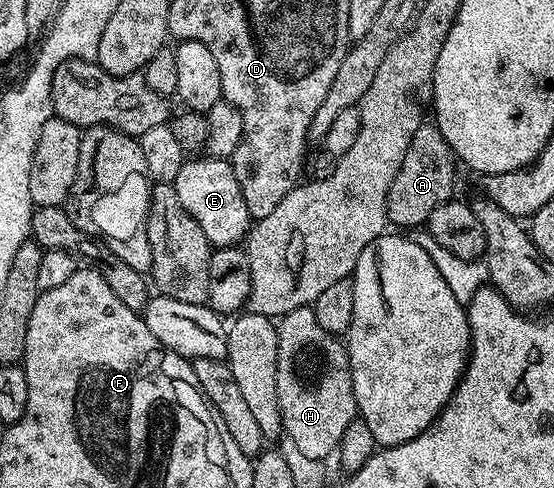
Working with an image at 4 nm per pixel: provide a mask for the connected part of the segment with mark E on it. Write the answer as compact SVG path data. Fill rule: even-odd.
M208 156L190 157L179 168L179 176L172 182L175 192L179 192L179 200L191 216L207 232L209 245L219 246L238 245L246 237L251 225L247 212L247 200L243 200L243 188L239 188L239 180L235 180L232 161L224 158L211 158Z

